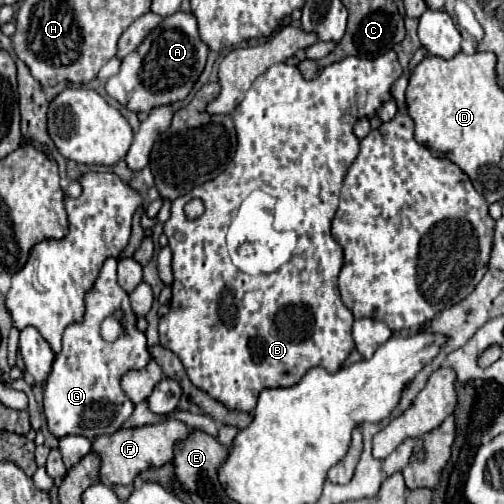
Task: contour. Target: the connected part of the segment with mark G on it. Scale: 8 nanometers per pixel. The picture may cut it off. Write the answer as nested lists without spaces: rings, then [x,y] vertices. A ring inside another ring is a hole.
[[[113,258],[105,260],[93,290],[87,292],[85,302],[87,302],[85,318],[79,324],[67,326],[67,330],[63,334],[63,350],[57,354],[57,358],[53,362],[53,370],[51,370],[45,386],[43,386],[43,410],[45,410],[47,426],[49,426],[49,432],[57,438],[63,438],[67,434],[81,434],[89,440],[95,440],[101,434],[111,434],[111,432],[119,430],[123,426],[123,422],[133,412],[133,402],[121,390],[121,384],[119,384],[121,376],[131,368],[143,368],[151,360],[151,356],[147,352],[145,334],[135,328],[137,316],[133,314],[133,310],[129,306],[129,296],[117,284],[117,260],[113,260]],[[115,310],[123,310],[123,320],[121,320],[123,332],[115,342],[105,342],[103,336],[101,336],[101,322],[107,316],[113,316]]]

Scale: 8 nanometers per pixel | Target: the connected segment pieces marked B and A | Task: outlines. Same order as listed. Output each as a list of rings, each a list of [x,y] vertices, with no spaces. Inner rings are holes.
[[[387,50],[383,56],[379,56],[379,58],[357,58],[357,56],[347,56],[347,58],[343,58],[341,62],[335,62],[335,64],[331,64],[331,66],[327,66],[317,78],[313,78],[313,80],[305,80],[303,78],[303,74],[299,72],[299,68],[297,66],[289,66],[289,64],[285,64],[285,62],[279,62],[279,64],[273,64],[271,68],[267,68],[259,78],[255,78],[255,82],[253,82],[253,86],[247,90],[247,94],[245,94],[245,98],[243,98],[243,102],[239,102],[237,104],[237,108],[231,112],[231,116],[233,116],[233,122],[235,122],[235,130],[237,130],[237,150],[235,150],[235,156],[233,156],[233,160],[227,164],[227,168],[225,168],[225,172],[221,172],[217,178],[213,178],[213,180],[209,180],[209,182],[205,182],[205,184],[201,184],[201,186],[197,186],[195,190],[191,190],[191,194],[185,194],[185,196],[181,196],[181,198],[177,198],[177,200],[173,200],[173,206],[171,206],[171,218],[165,222],[165,234],[167,234],[167,238],[169,238],[169,248],[171,248],[171,252],[175,252],[175,256],[173,256],[173,266],[175,266],[175,270],[173,270],[173,274],[175,274],[175,282],[173,282],[173,298],[171,298],[171,304],[169,304],[169,312],[159,320],[159,342],[161,342],[161,346],[165,346],[165,348],[169,348],[171,352],[175,352],[177,356],[179,356],[179,360],[183,362],[183,366],[185,366],[185,370],[187,370],[187,376],[189,376],[189,380],[197,386],[197,388],[201,388],[201,390],[205,390],[209,396],[213,396],[215,400],[219,400],[219,402],[223,402],[227,408],[231,408],[231,410],[243,410],[243,412],[251,412],[253,408],[255,408],[255,404],[257,404],[257,394],[263,390],[263,388],[283,388],[283,386],[293,386],[293,384],[297,384],[303,376],[305,376],[305,372],[307,370],[311,370],[311,368],[315,368],[315,366],[321,366],[321,368],[325,368],[327,372],[337,372],[339,368],[341,368],[341,364],[345,362],[345,358],[351,354],[351,350],[353,350],[353,338],[351,338],[351,326],[353,326],[353,314],[349,312],[349,308],[343,304],[343,300],[341,300],[341,294],[339,294],[339,290],[337,290],[337,280],[339,280],[339,272],[341,272],[341,268],[343,268],[343,248],[339,246],[339,242],[335,242],[335,238],[333,238],[333,234],[331,234],[331,222],[333,222],[333,218],[335,218],[335,212],[337,212],[337,204],[339,204],[339,186],[337,184],[343,184],[343,178],[345,178],[345,172],[349,170],[349,166],[353,164],[353,160],[355,160],[355,156],[359,154],[359,138],[353,134],[353,126],[355,126],[355,122],[357,120],[361,120],[361,118],[373,118],[373,116],[377,116],[377,110],[385,104],[385,102],[389,102],[393,96],[391,96],[391,86],[395,84],[395,80],[399,78],[403,74],[403,68],[401,68],[401,64],[399,64],[399,60],[397,60],[397,54],[395,54],[395,50]],[[193,198],[201,198],[203,200],[203,204],[205,204],[205,212],[203,212],[203,216],[199,216],[197,220],[189,220],[187,216],[185,216],[185,212],[183,212],[183,208],[185,208],[185,204],[189,202],[189,200],[193,200]],[[271,210],[273,210],[273,214],[275,214],[275,218],[283,218],[283,222],[287,222],[287,230],[275,230],[273,228],[273,214],[271,214]]]
[[[175,12],[161,20],[161,24],[147,34],[147,38],[123,58],[119,74],[107,80],[107,94],[121,106],[133,112],[149,112],[161,104],[173,104],[187,98],[199,74],[205,68],[207,46],[201,42],[197,32],[197,20],[193,14]]]

